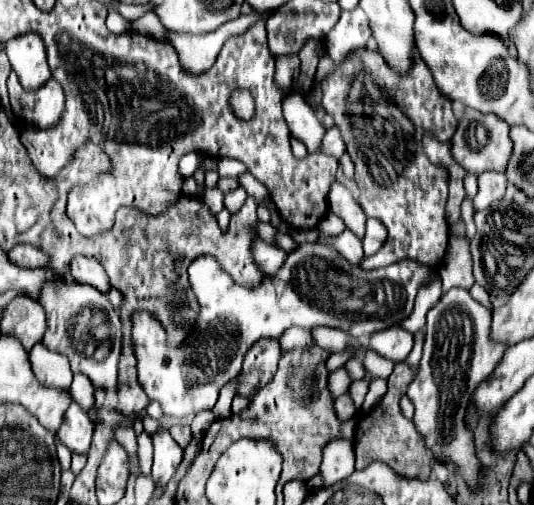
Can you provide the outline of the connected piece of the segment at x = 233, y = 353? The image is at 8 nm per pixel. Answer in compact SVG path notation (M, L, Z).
M315 242L315 244L301 244L295 252L291 252L285 264L281 266L281 270L273 278L265 280L259 288L243 288L231 280L231 276L217 264L213 256L199 256L189 264L189 280L197 294L201 314L197 318L195 332L191 332L189 340L179 350L165 346L165 330L149 312L137 312L133 316L133 346L137 354L139 384L143 386L145 394L151 400L157 400L161 404L167 416L187 416L193 412L197 414L203 410L211 410L217 402L219 390L239 374L249 342L259 338L279 339L281 334L291 326L299 326L299 328L333 326L357 338L369 336L393 324L399 324L401 318L409 316L419 288L429 284L433 276L437 276L435 266L415 264L415 260L401 260L399 264L391 264L383 270L377 268L365 272L353 268L343 256L337 254L337 250L321 242Z

